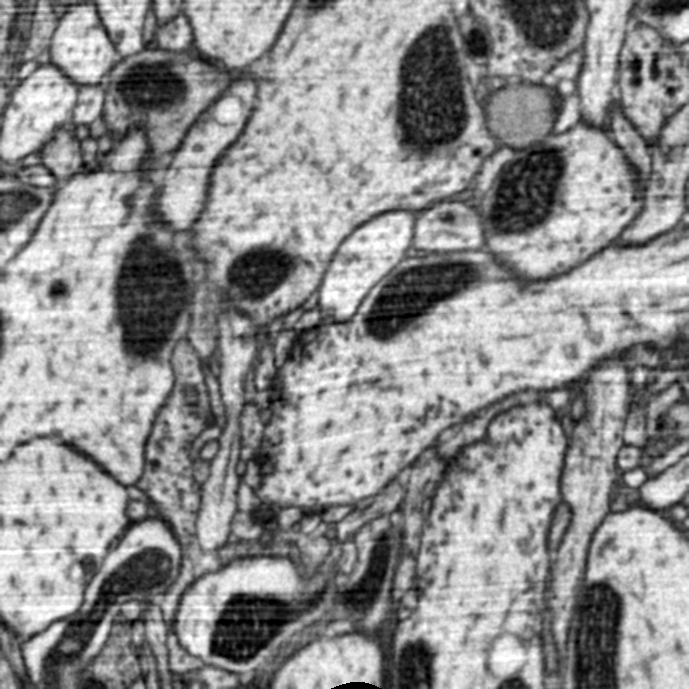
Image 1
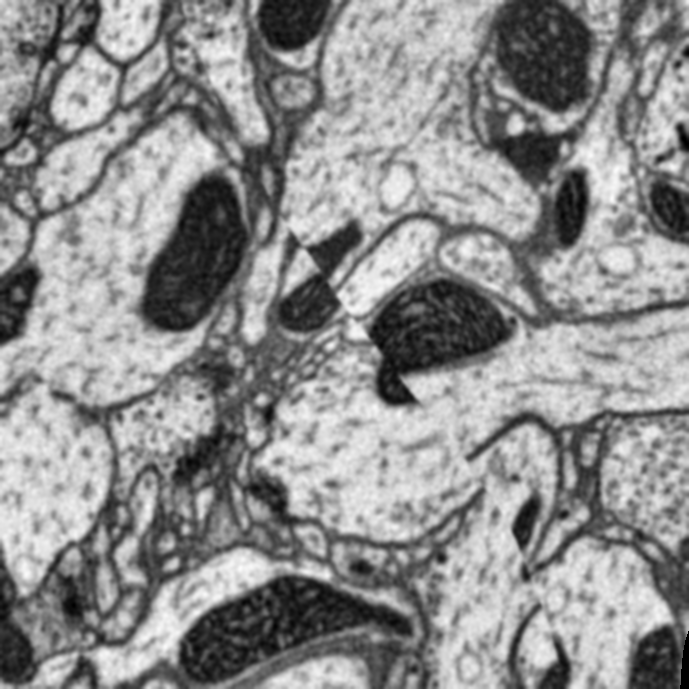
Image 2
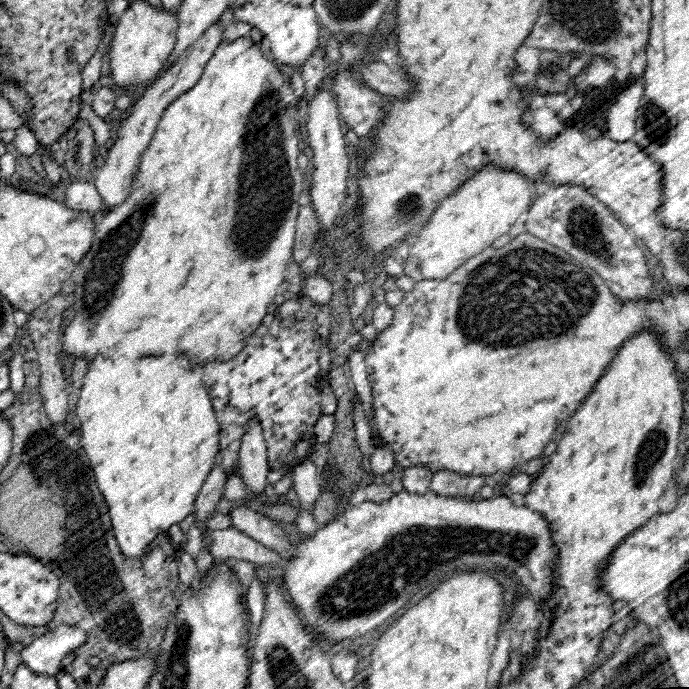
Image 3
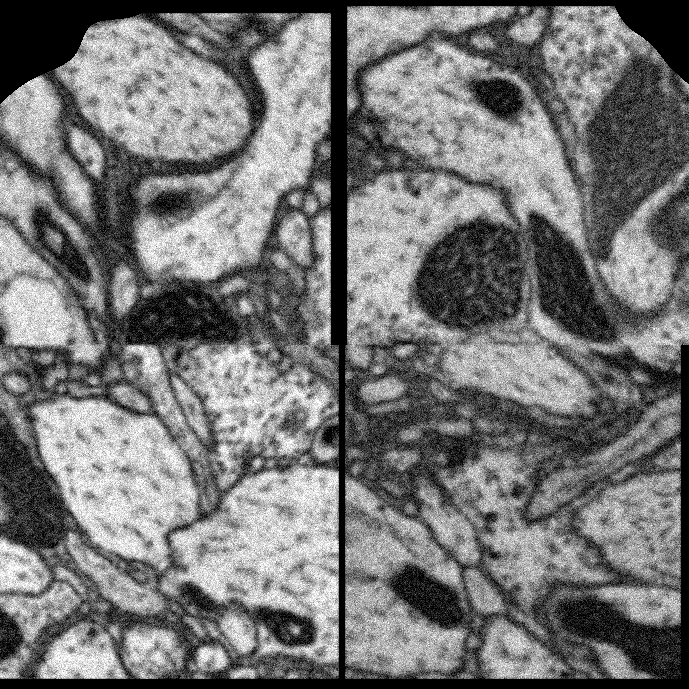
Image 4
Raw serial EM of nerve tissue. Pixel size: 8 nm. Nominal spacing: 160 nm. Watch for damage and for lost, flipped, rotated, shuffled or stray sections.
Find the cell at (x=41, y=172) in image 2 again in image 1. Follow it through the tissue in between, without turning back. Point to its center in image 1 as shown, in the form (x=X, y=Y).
(x=62, y=153)

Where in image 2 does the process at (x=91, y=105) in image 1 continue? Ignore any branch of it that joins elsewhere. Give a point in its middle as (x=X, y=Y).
(x=145, y=75)

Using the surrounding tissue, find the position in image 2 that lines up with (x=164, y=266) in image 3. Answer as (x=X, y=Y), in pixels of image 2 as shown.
(x=84, y=289)

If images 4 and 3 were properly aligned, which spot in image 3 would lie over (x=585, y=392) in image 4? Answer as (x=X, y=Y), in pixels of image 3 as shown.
(x=523, y=140)

